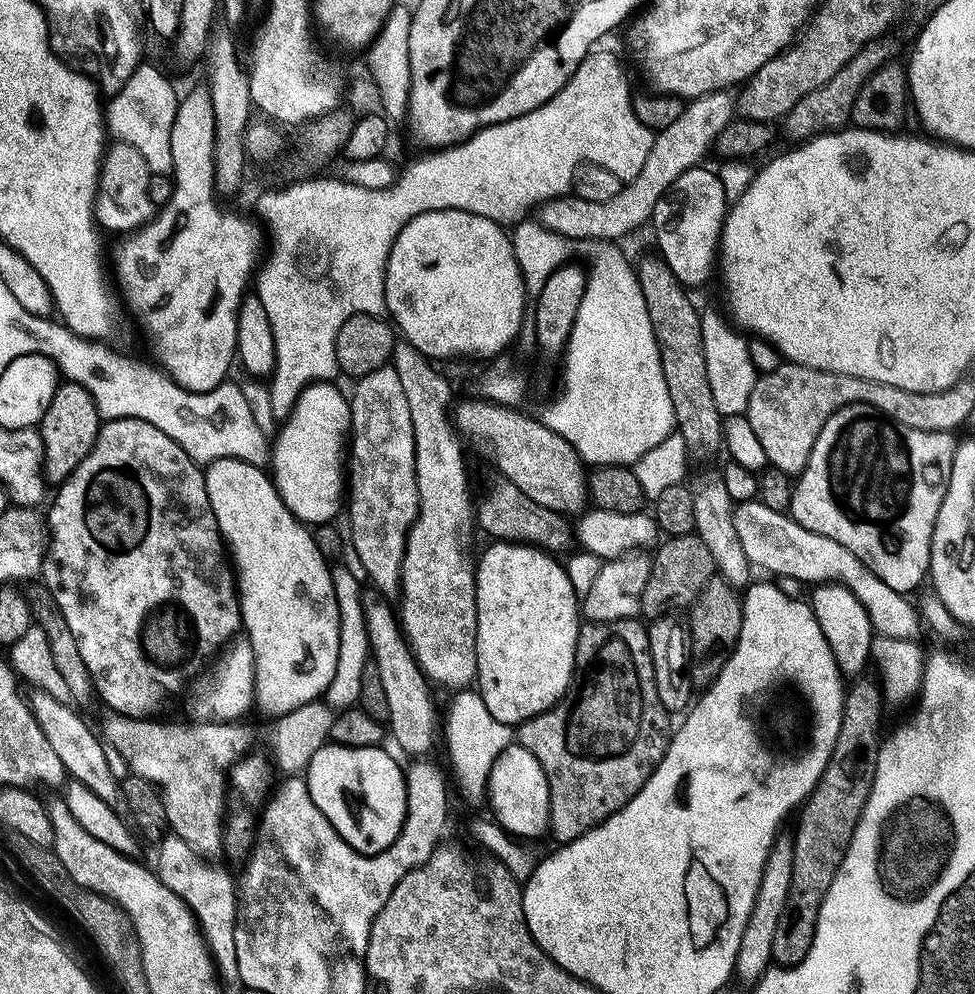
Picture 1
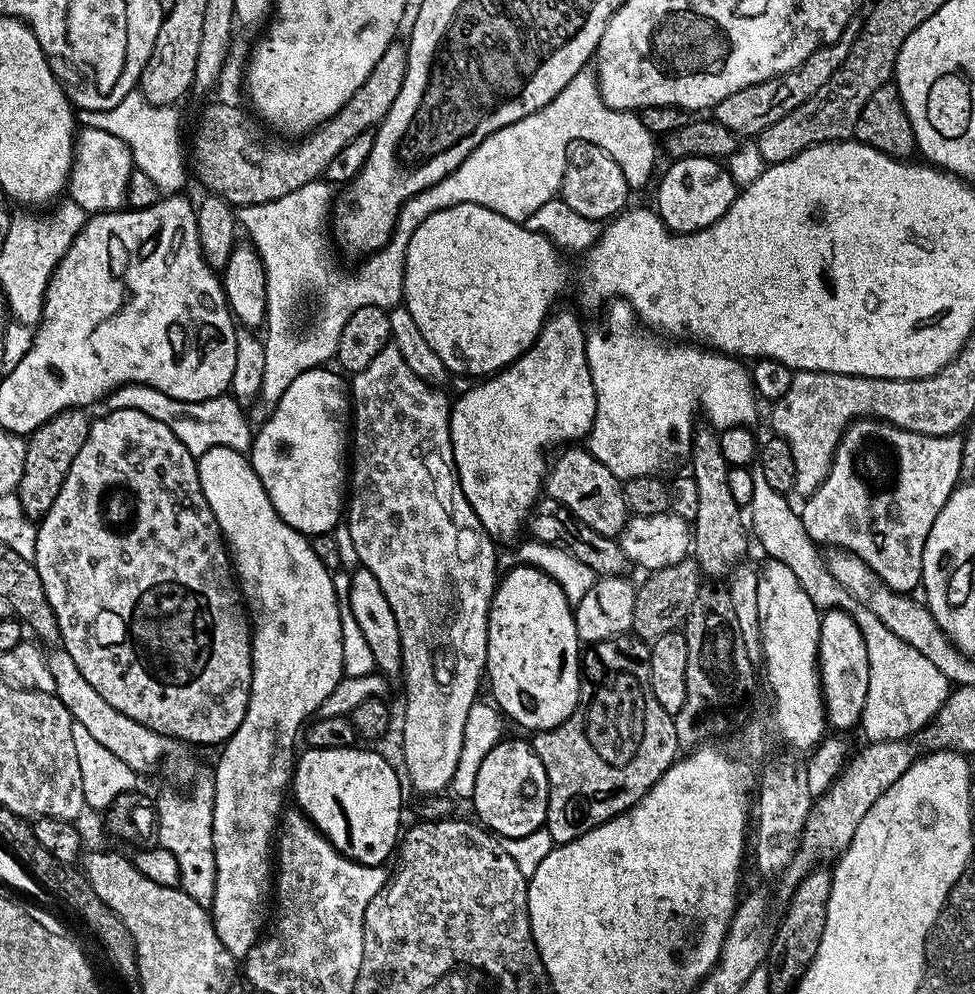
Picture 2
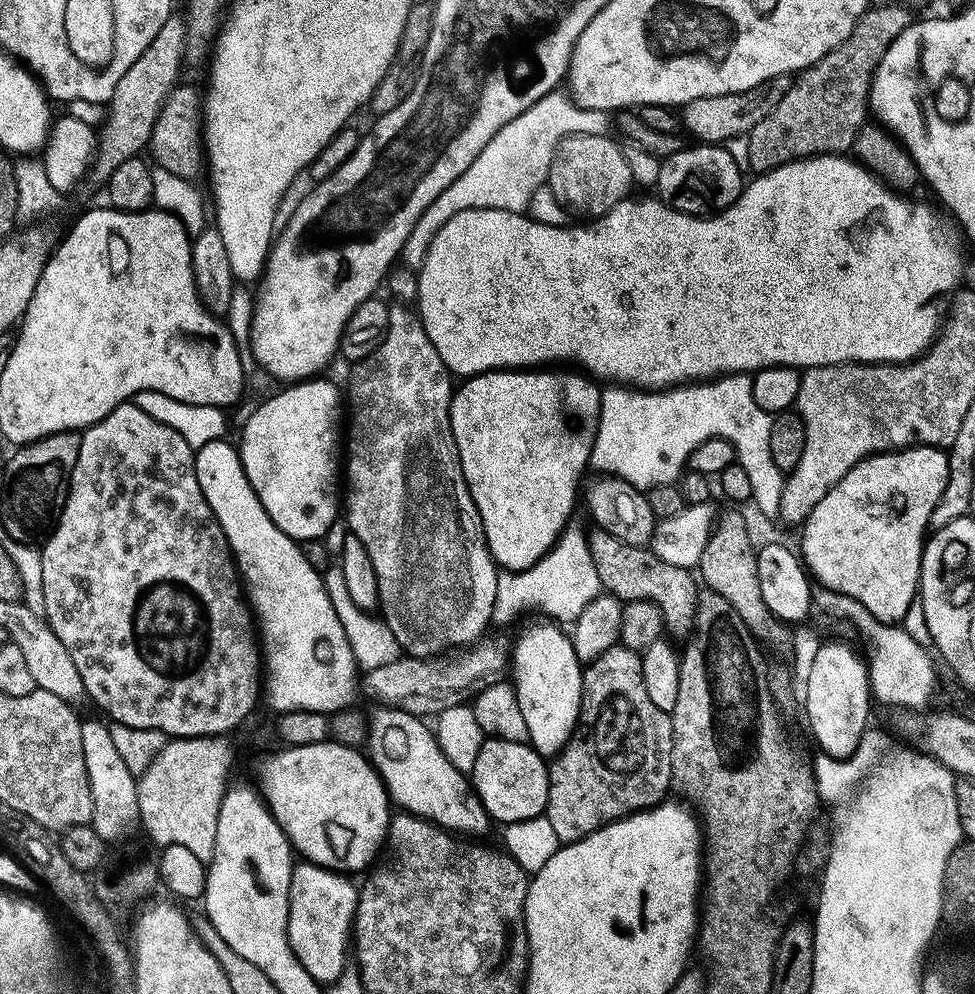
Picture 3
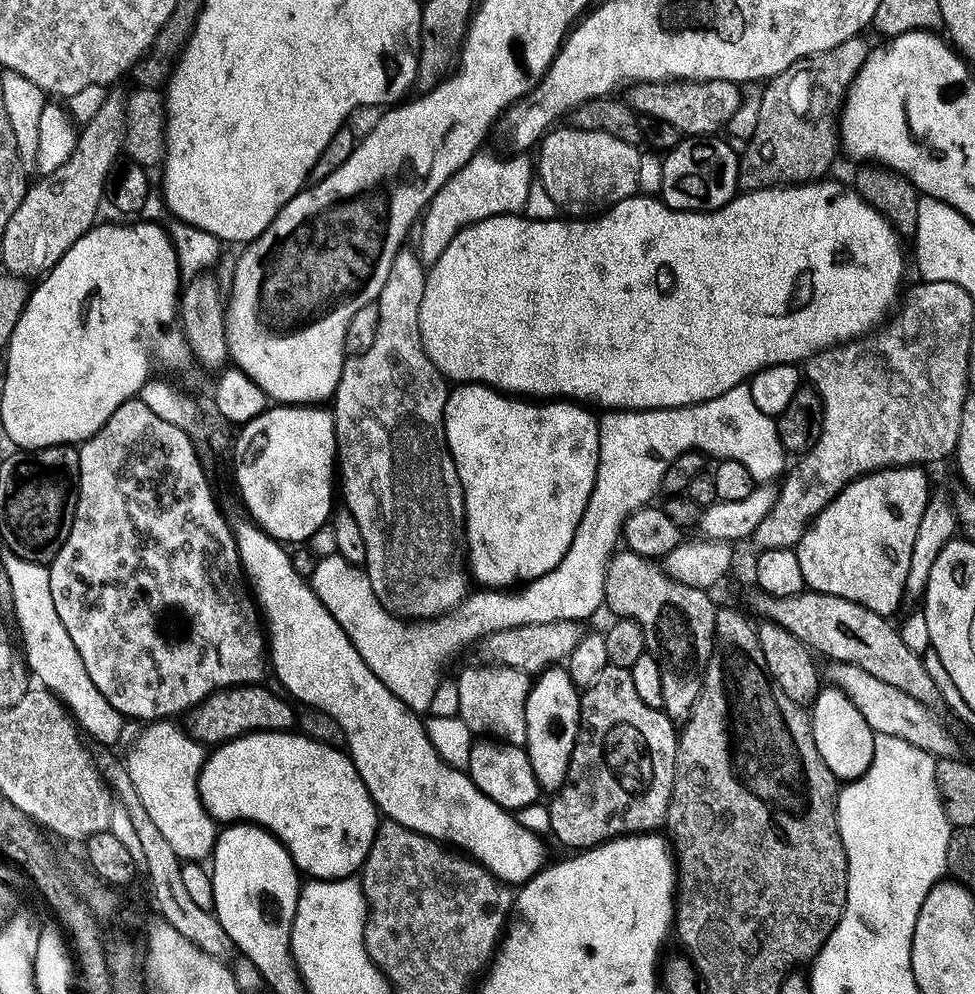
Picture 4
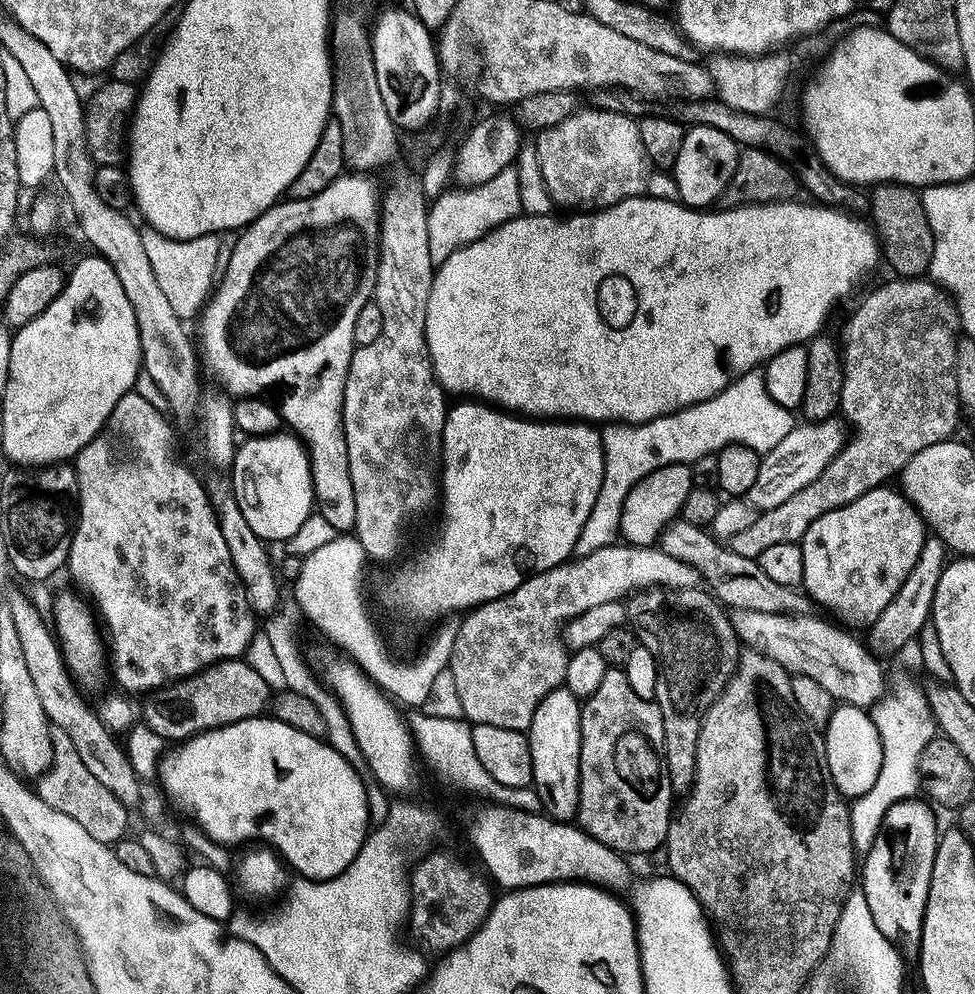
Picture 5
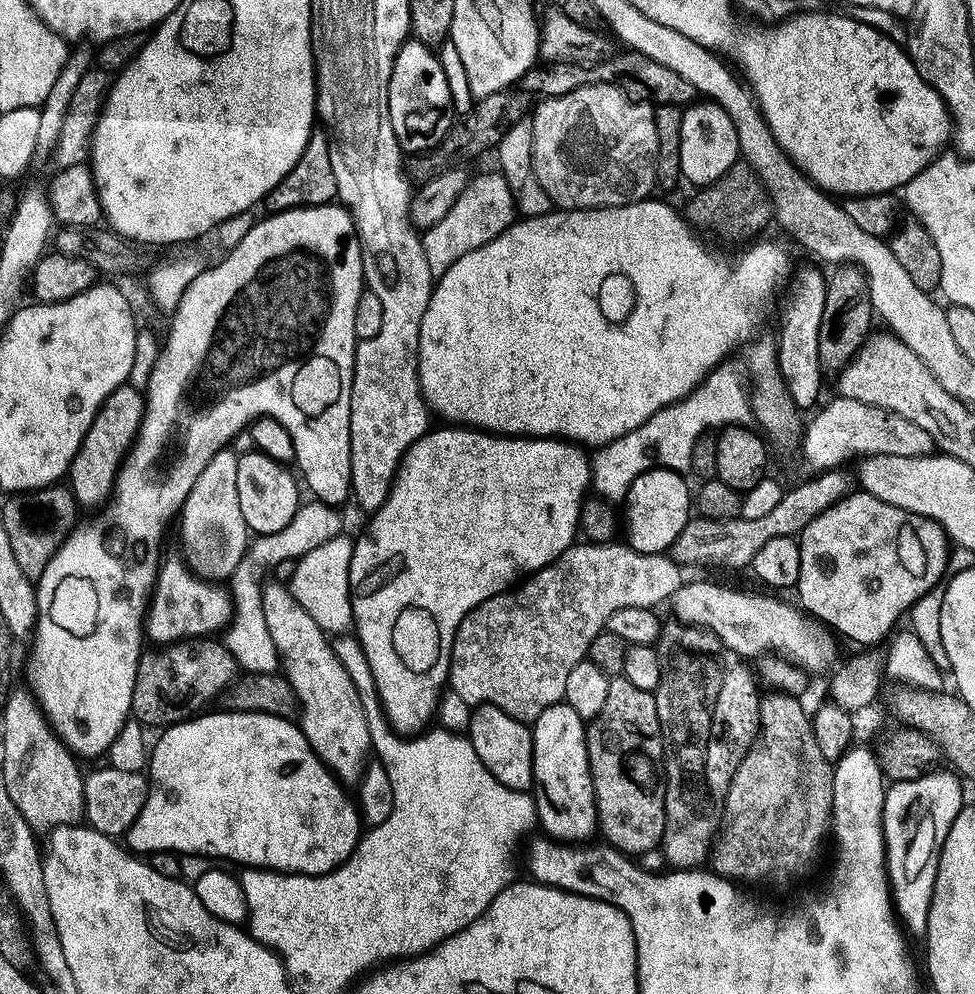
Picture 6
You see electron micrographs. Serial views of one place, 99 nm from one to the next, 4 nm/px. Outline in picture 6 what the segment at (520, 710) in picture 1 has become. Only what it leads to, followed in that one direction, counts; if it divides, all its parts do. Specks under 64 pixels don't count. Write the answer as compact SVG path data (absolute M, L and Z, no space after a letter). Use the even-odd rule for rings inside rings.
M566 703L555 704L531 725L532 778L536 819L547 835L561 842L588 842L597 835L596 799L588 765L586 721Z

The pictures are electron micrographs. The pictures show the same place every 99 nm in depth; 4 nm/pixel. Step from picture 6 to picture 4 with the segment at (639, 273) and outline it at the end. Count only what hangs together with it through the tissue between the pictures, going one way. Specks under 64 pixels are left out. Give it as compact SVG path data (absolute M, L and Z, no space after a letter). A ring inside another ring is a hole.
M820 178L815 182L803 184L744 190L733 196L732 201L725 208L714 208L711 212L679 212L666 206L664 201L655 195L637 194L626 197L622 202L612 205L611 208L599 213L595 218L530 220L527 215L513 214L511 216L491 216L485 220L479 220L477 224L463 228L452 239L450 246L446 246L446 250L442 250L440 257L427 269L426 286L422 298L422 310L420 311L420 333L426 354L435 362L436 369L452 382L486 384L489 388L497 389L505 394L515 394L521 398L563 398L573 402L583 402L588 406L601 404L601 409L604 410L631 410L634 412L645 412L651 408L685 408L688 404L701 404L710 398L718 398L722 394L726 394L726 390L730 390L734 386L745 383L762 368L772 367L775 364L796 364L807 361L808 357L814 355L815 352L820 352L833 344L842 344L846 340L857 339L871 333L877 326L883 325L886 317L893 311L892 303L895 300L897 303L898 293L901 291L900 283L904 280L904 248L900 245L902 237L899 231L889 220L884 218L877 208L872 207L856 191L855 187L848 185L847 188L846 185L839 184L838 181L832 179Z

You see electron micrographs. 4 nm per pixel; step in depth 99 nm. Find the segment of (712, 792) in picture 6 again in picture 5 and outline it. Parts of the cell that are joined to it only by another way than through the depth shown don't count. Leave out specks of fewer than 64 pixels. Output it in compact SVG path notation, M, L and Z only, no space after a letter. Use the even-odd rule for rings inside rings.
M703 587L694 588L653 588L641 590L631 597L626 604L626 612L630 620L630 628L637 641L650 650L656 659L658 670L658 686L655 702L662 714L662 730L664 731L664 759L668 777L672 783L673 793L687 793L696 765L696 743L702 706L716 700L720 691L728 685L732 672L736 669L738 641L736 631L732 629L729 613L718 603L715 596Z

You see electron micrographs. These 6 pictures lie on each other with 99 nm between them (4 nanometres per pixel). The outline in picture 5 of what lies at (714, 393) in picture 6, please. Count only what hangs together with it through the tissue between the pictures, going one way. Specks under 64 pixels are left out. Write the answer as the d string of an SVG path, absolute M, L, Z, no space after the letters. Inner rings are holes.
M753 370L740 376L723 388L714 398L701 404L659 416L644 424L621 424L612 422L603 429L604 473L594 510L582 526L582 534L576 543L576 552L583 554L604 548L617 539L620 530L622 502L634 485L646 478L658 466L687 464L710 456L725 448L727 444L747 444L758 453L778 446L794 427L793 413L770 398L764 377Z

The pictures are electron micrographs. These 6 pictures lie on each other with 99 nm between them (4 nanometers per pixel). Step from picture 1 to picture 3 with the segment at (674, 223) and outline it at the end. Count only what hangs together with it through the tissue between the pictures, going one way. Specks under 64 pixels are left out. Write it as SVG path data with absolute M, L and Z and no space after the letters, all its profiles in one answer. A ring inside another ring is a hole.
M697 143L685 146L681 152L661 163L654 188L660 191L657 192L659 199L674 210L691 216L711 217L729 208L739 198L745 183L745 177L727 147Z

